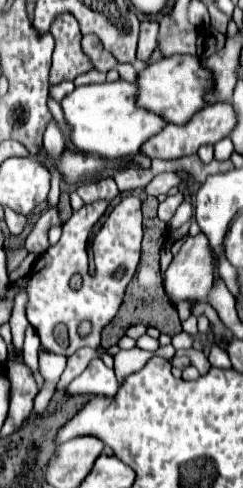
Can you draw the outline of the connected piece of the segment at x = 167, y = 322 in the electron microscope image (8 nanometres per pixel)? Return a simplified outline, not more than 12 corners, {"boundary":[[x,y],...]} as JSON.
{"boundary":[[142,189],[140,267],[100,345],[114,347],[130,325],[182,331],[162,289],[158,253],[168,227],[158,199]]}

